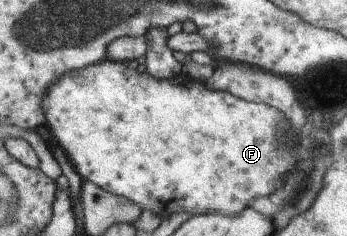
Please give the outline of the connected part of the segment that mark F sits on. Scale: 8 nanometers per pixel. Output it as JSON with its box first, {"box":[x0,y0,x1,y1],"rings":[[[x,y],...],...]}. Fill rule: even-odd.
{"box":[44,60,322,218],"rings":[[[113,60],[93,64],[93,68],[85,68],[85,72],[69,72],[58,83],[53,83],[48,90],[48,95],[44,96],[44,113],[45,124],[49,126],[50,132],[53,132],[51,136],[59,140],[58,144],[61,144],[67,152],[67,160],[85,181],[94,182],[113,194],[128,198],[143,210],[151,211],[162,218],[181,213],[189,213],[193,216],[208,215],[213,212],[221,212],[225,216],[239,216],[253,200],[271,196],[277,190],[277,182],[281,182],[283,176],[287,176],[302,161],[313,159],[322,146],[322,142],[315,140],[309,148],[302,149],[301,134],[291,138],[291,128],[287,128],[291,124],[285,120],[285,113],[277,108],[271,108],[271,105],[248,101],[222,90],[217,90],[217,92],[209,90],[206,82],[195,81],[183,72],[177,73],[173,80],[163,82],[163,80],[153,78],[151,74],[141,74],[129,68],[124,62],[113,62]]]}

